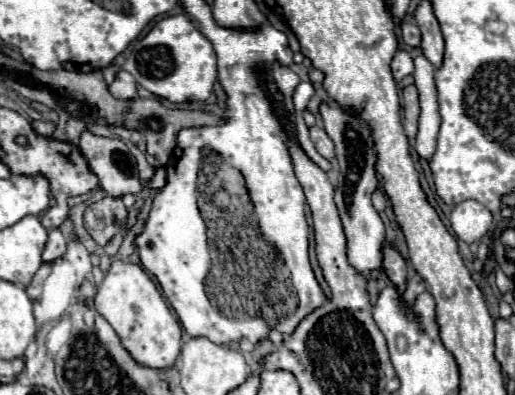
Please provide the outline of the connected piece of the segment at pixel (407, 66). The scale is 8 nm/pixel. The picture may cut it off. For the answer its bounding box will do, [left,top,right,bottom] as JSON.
[391,50,413,82]

